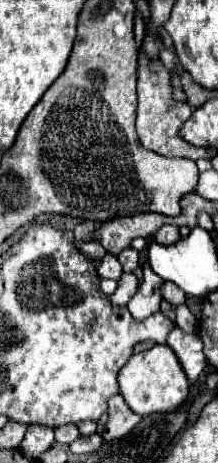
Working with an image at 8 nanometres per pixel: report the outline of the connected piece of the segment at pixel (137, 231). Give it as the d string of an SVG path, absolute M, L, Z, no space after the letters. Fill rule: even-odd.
M142 213L142 215L134 215L134 217L120 217L120 219L112 219L102 223L102 227L98 227L96 239L106 247L108 253L118 255L120 251L124 251L132 239L136 237L152 237L162 225L166 223L174 223L174 225L184 225L182 217L164 217L164 215L156 215L156 213Z

